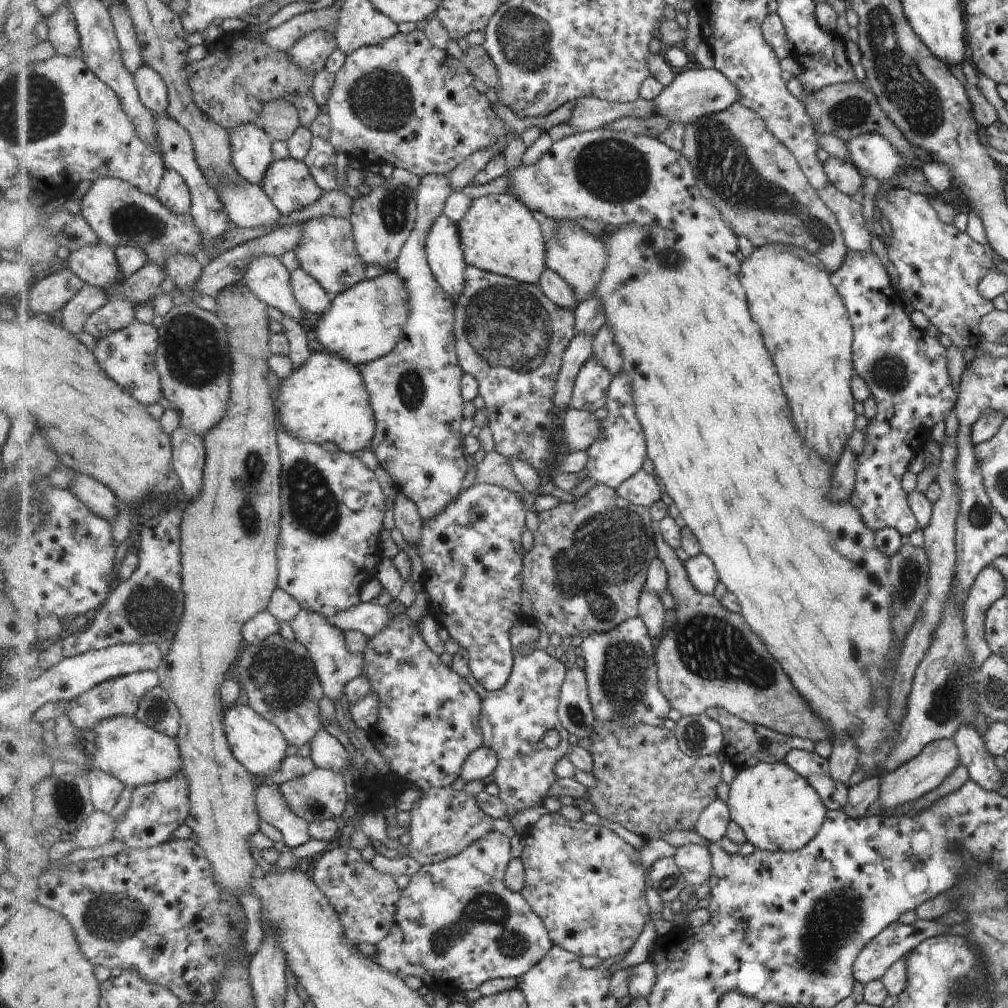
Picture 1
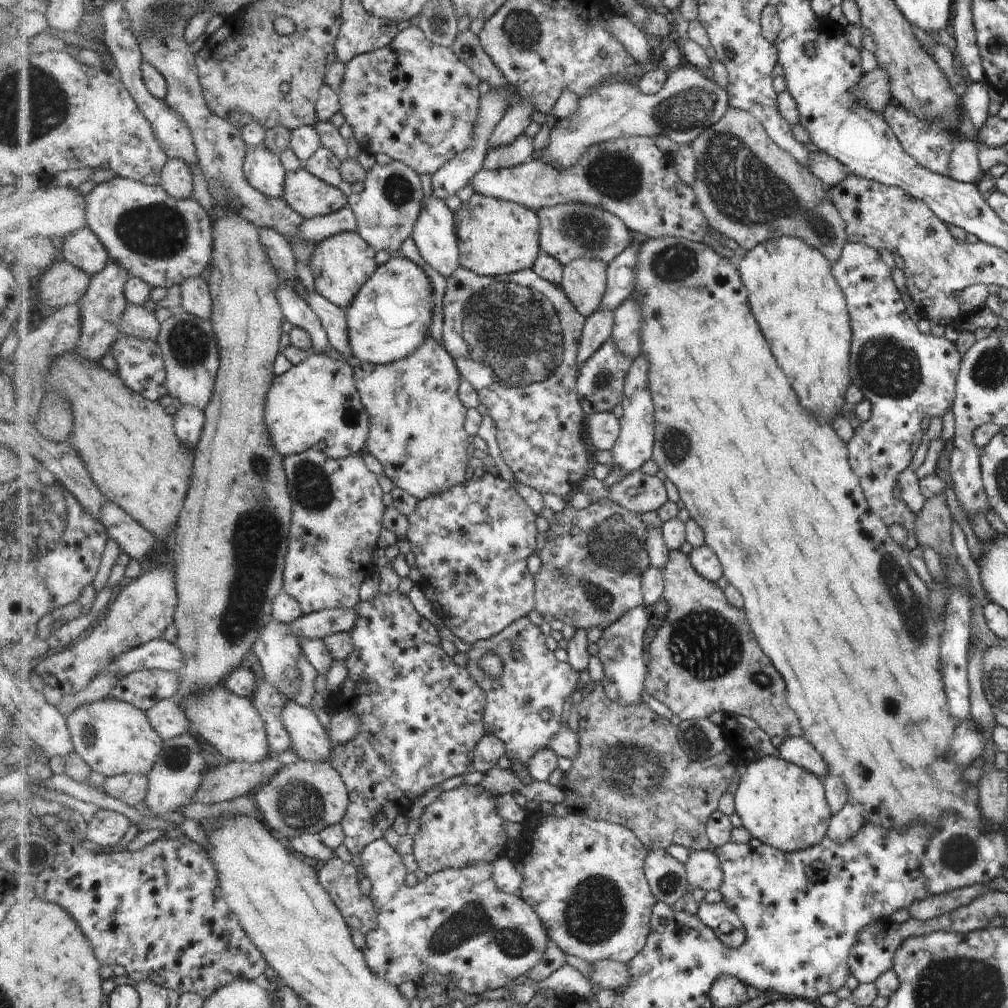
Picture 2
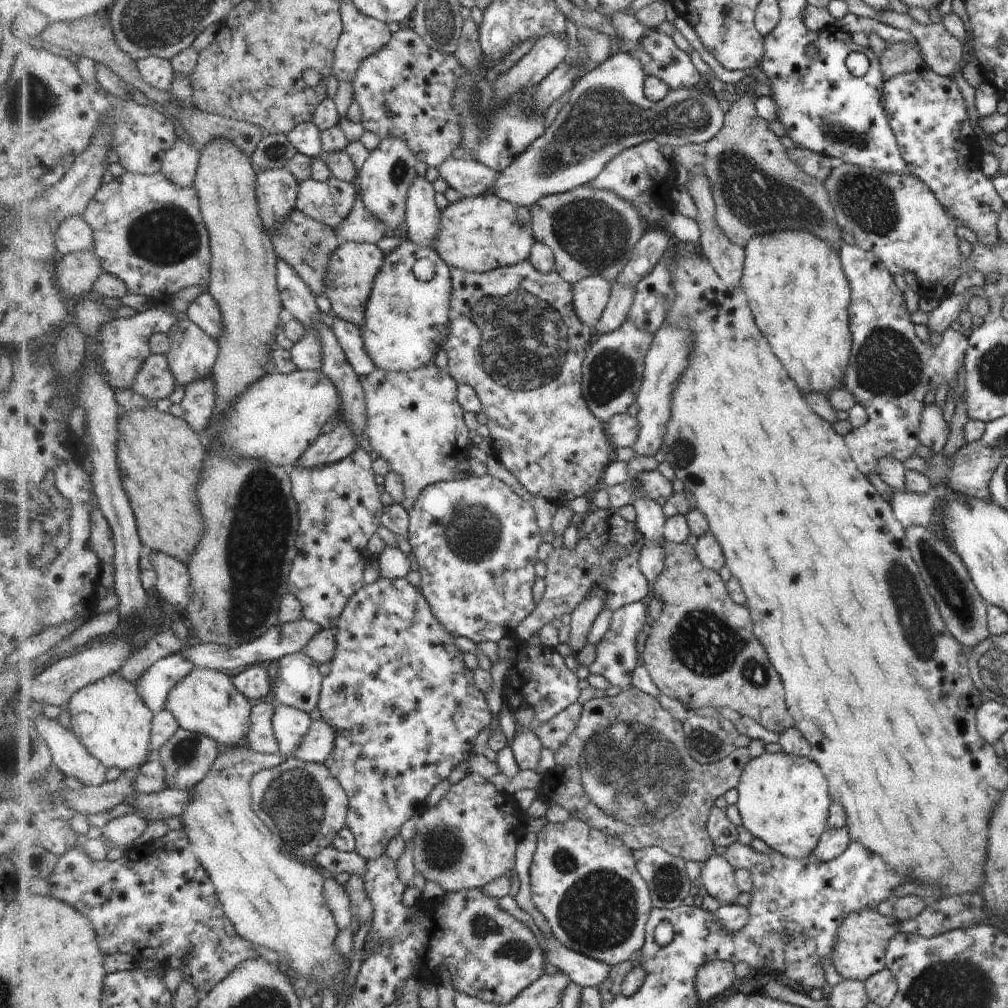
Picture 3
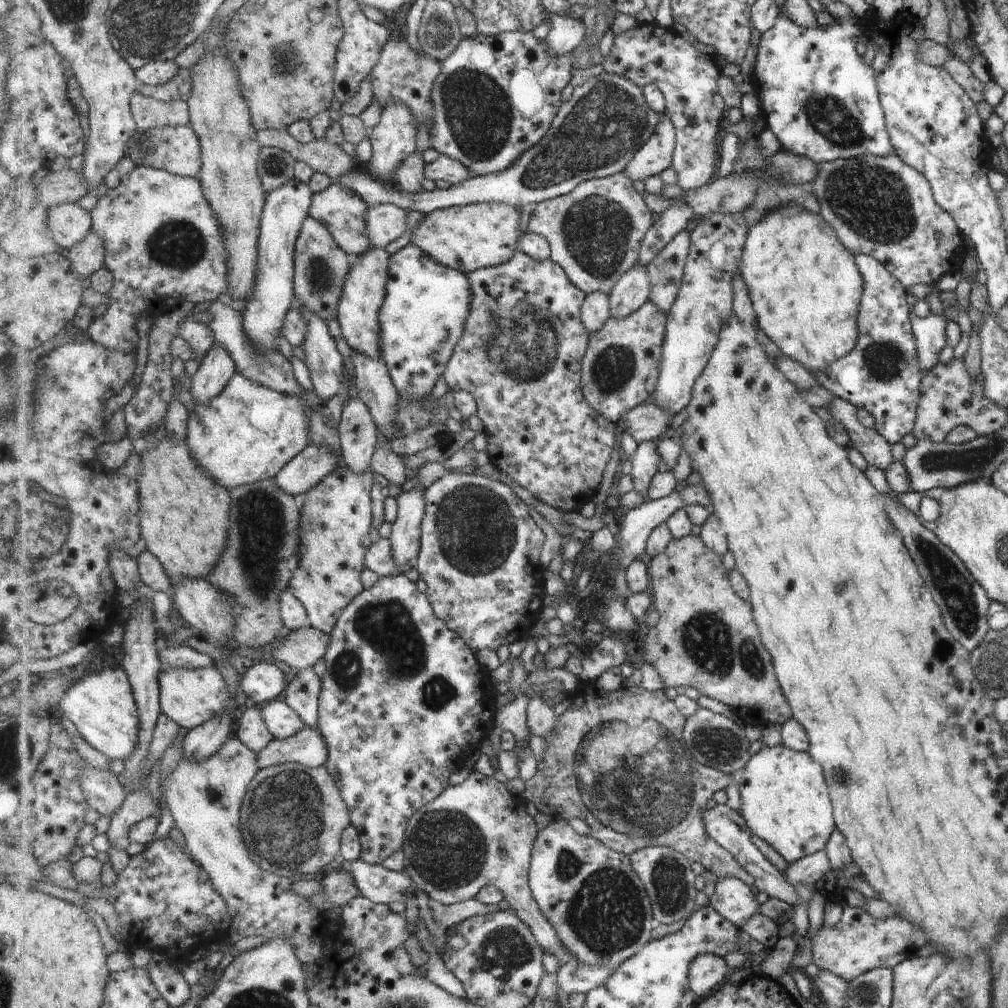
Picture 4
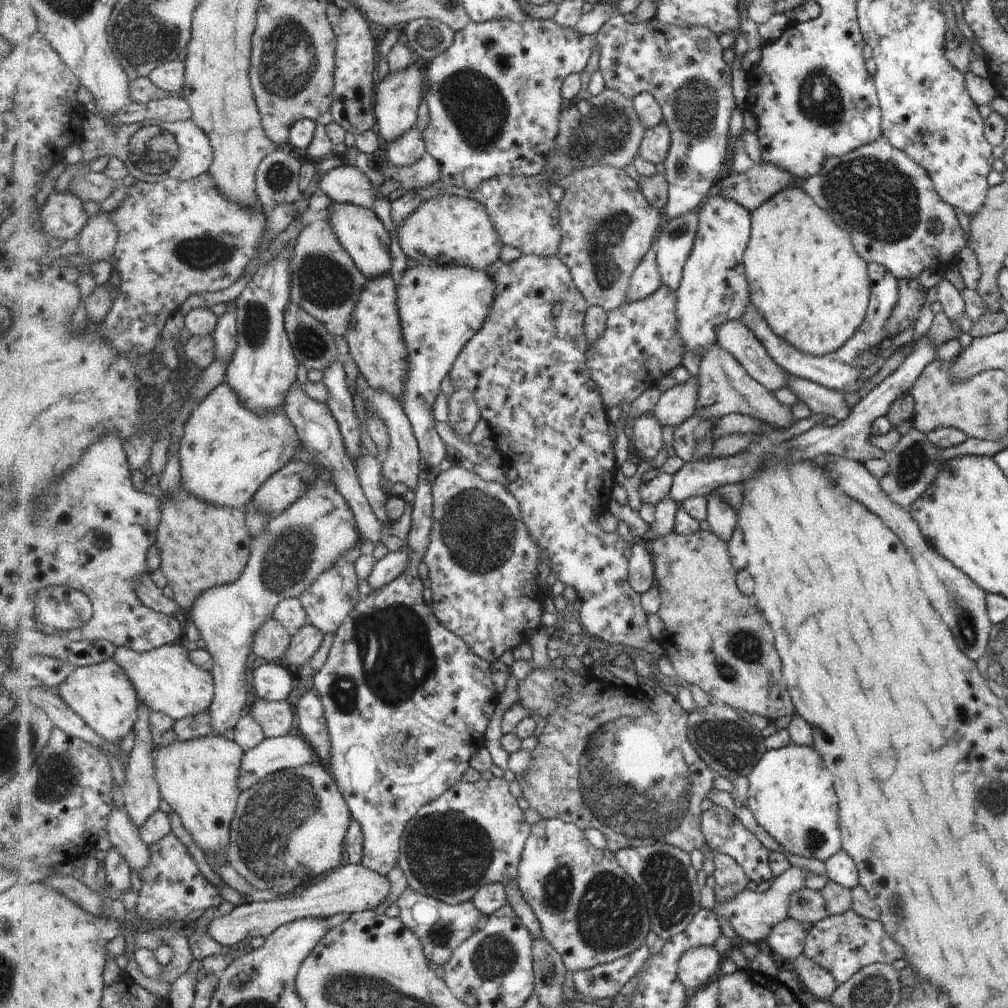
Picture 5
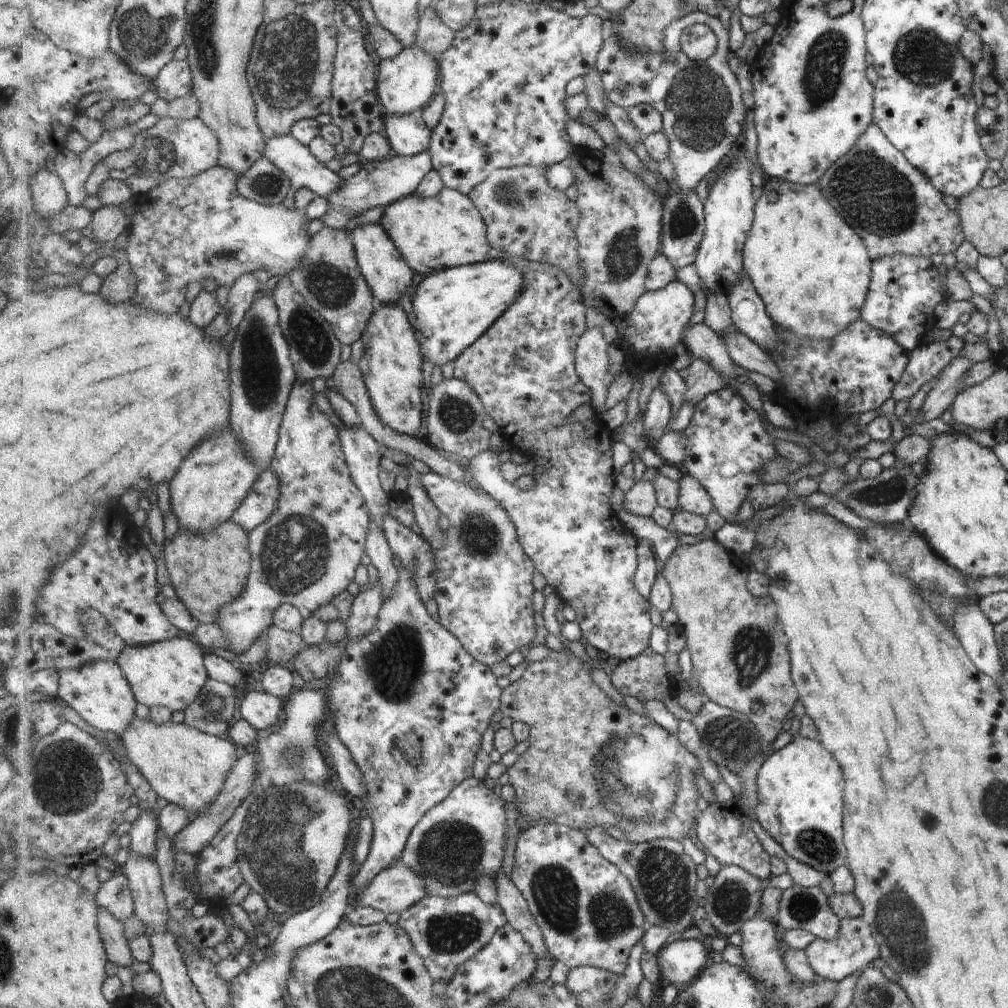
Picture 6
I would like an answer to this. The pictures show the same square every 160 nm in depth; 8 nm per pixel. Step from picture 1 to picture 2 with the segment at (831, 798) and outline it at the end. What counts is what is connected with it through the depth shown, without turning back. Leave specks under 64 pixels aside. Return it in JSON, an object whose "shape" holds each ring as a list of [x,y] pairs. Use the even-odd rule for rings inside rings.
{"shape":[[[802,736],[786,737],[779,749],[781,758],[801,765],[820,780],[826,776],[827,767],[825,763]]]}

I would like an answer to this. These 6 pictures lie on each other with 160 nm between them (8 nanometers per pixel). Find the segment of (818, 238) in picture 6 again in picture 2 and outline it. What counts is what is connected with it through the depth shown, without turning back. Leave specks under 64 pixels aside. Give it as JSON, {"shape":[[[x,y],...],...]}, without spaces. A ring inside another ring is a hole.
{"shape":[[[784,236],[765,241],[746,251],[738,267],[748,288],[750,307],[769,344],[773,344],[773,354],[777,356],[777,362],[781,364],[781,368],[785,368],[789,382],[801,396],[801,404],[805,404],[815,416],[825,418],[827,424],[830,424],[831,416],[837,414],[843,406],[843,392],[850,383],[848,350],[851,340],[846,302],[831,274],[830,264],[822,253],[805,240]]]}

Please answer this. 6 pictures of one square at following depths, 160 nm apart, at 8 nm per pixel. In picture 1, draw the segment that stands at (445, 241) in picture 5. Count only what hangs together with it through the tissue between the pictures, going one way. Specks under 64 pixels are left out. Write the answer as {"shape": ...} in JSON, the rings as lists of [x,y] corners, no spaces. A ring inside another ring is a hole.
{"shape":[[[509,192],[472,200],[464,217],[456,223],[465,261],[485,272],[538,284],[548,270],[548,246],[540,222],[527,207]]]}

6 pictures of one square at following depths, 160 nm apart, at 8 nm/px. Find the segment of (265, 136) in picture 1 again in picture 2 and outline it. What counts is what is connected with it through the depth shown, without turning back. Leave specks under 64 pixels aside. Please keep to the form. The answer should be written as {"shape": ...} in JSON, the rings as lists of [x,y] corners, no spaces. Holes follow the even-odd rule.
{"shape":[[[260,143],[249,147],[244,162],[248,181],[269,198],[283,199],[286,170],[280,156]]]}

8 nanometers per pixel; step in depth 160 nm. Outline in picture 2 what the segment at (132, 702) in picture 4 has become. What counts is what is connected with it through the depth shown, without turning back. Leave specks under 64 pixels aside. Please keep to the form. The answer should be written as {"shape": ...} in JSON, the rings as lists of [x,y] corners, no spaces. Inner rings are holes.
{"shape":[[[99,699],[78,706],[66,719],[76,752],[91,768],[108,777],[137,773],[148,776],[164,750],[164,738],[152,727],[144,710],[127,701]]]}

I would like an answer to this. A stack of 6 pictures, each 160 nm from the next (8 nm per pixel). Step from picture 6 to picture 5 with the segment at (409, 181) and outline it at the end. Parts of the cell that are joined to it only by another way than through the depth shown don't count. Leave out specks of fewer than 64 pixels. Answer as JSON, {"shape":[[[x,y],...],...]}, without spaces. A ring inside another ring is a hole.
{"shape":[[[429,153],[423,159],[408,167],[397,168],[387,160],[379,169],[384,180],[391,178],[391,180],[399,182],[399,188],[402,187],[410,191],[435,184],[441,178],[441,171],[443,171],[441,162]]]}

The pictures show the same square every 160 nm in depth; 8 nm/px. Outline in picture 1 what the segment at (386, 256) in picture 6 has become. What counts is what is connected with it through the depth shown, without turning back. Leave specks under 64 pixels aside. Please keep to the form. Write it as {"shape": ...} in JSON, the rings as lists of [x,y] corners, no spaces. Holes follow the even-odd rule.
{"shape":[[[292,157],[285,160],[274,159],[260,186],[280,210],[281,215],[285,216],[295,210],[313,206],[325,194],[313,178],[306,161]]]}

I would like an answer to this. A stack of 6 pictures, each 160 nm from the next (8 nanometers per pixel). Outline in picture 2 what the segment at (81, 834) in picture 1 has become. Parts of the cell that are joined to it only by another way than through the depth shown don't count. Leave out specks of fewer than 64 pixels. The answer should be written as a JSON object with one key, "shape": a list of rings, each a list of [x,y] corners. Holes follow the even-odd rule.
{"shape":[[[99,810],[88,824],[88,840],[99,847],[119,844],[127,830],[131,828],[131,823],[131,818],[119,812]]]}

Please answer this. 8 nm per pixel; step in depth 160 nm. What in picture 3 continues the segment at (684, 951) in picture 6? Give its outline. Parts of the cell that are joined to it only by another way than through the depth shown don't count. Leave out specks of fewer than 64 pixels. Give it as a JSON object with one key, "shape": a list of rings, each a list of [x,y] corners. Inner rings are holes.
{"shape":[[[716,960],[704,964],[696,976],[696,989],[702,1002],[713,1002],[733,992],[733,984],[737,984],[735,978],[735,966],[727,961]]]}

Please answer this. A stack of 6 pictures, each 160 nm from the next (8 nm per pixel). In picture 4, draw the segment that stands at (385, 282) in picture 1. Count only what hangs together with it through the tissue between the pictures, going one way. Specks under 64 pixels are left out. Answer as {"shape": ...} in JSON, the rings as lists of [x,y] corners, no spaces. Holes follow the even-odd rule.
{"shape":[[[411,243],[391,256],[389,274],[387,296],[380,314],[382,360],[388,366],[393,384],[403,399],[411,403],[425,401],[433,392],[435,382],[445,374],[457,343],[465,334],[474,294],[468,275],[441,264]]]}

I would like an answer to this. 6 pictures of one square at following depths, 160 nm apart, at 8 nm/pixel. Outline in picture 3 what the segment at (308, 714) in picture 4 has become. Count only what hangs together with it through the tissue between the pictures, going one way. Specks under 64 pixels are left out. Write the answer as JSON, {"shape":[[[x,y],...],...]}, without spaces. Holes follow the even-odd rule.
{"shape":[[[305,653],[287,655],[277,661],[276,701],[305,712],[318,708],[324,676],[319,663]]]}

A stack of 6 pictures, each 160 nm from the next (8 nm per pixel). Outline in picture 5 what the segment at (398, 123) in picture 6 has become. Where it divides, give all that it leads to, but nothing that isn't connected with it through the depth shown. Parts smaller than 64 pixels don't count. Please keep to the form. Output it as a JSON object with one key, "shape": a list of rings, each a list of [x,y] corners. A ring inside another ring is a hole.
{"shape":[[[416,127],[400,136],[400,139],[385,145],[387,160],[397,168],[411,166],[428,153],[424,131],[418,130]]]}

